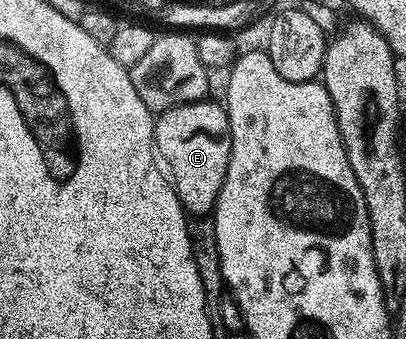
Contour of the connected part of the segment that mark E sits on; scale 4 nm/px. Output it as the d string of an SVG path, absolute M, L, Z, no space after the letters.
M205 98L159 113L154 120L154 148L170 173L172 187L175 188L185 213L196 218L207 217L215 209L222 182L226 182L226 166L230 162L232 131L228 121L228 109L223 103L216 101L215 104L212 98Z

